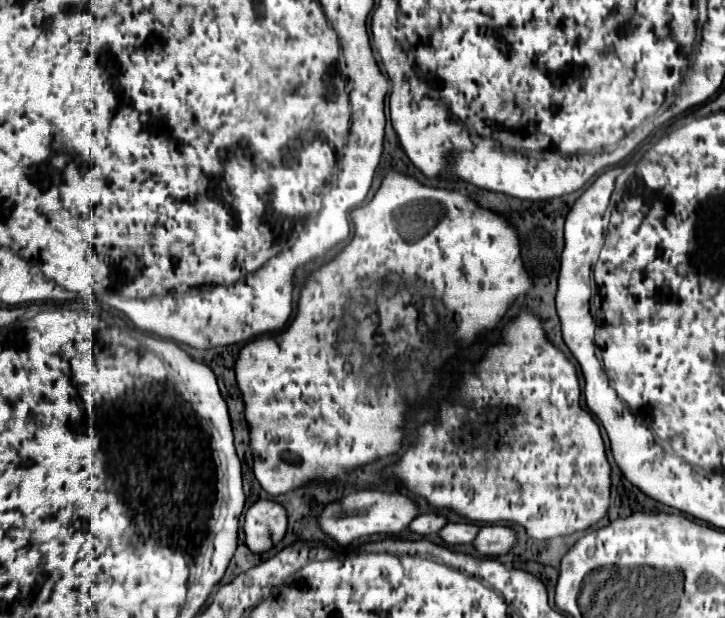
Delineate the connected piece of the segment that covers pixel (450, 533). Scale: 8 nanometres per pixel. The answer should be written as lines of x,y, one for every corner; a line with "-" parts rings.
448,523
448,525
440,531
440,537
442,537
446,543
462,545
462,543
474,543
478,531
480,531
480,527
474,525
474,523

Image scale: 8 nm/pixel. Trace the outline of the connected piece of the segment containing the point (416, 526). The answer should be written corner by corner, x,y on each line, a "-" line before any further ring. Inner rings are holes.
428,513
428,515
418,515
418,517
410,523
410,529
412,529
414,533
420,533
420,535
430,535
430,533
438,533
446,523
448,523
448,519
446,519
444,515

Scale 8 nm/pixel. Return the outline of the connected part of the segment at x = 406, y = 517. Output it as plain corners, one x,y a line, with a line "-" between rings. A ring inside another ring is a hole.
356,491
336,503
330,503
322,511
318,523
322,531
334,537
340,545
348,545
362,535
376,535
376,533
396,535
404,531
416,515
418,515
418,503
406,495
386,493
386,491

